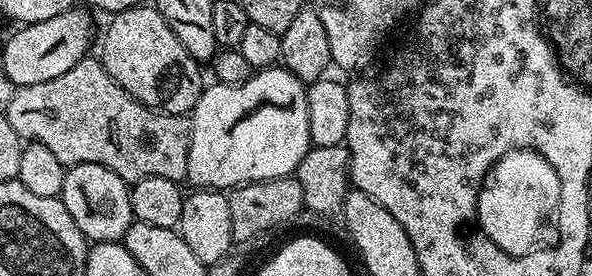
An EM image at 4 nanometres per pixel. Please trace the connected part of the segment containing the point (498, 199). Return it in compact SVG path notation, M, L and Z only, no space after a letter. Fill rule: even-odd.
M511 149L494 163L482 178L476 194L476 216L480 232L489 240L501 243L509 251L527 249L531 223L553 205L560 191L560 179L549 162L529 149Z

